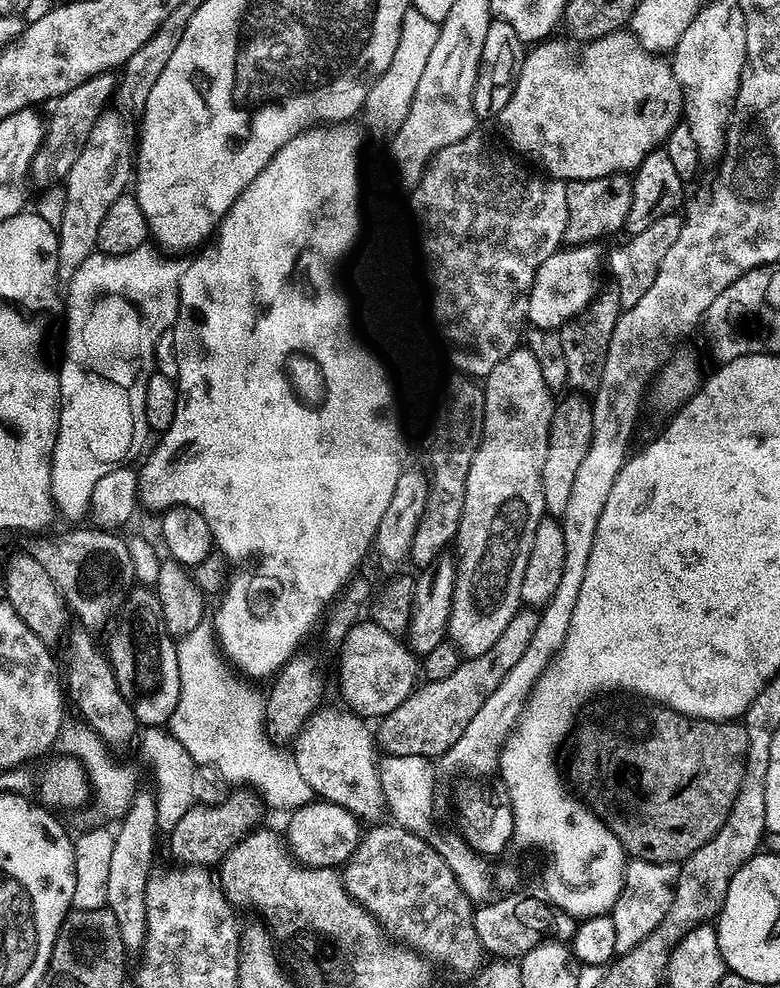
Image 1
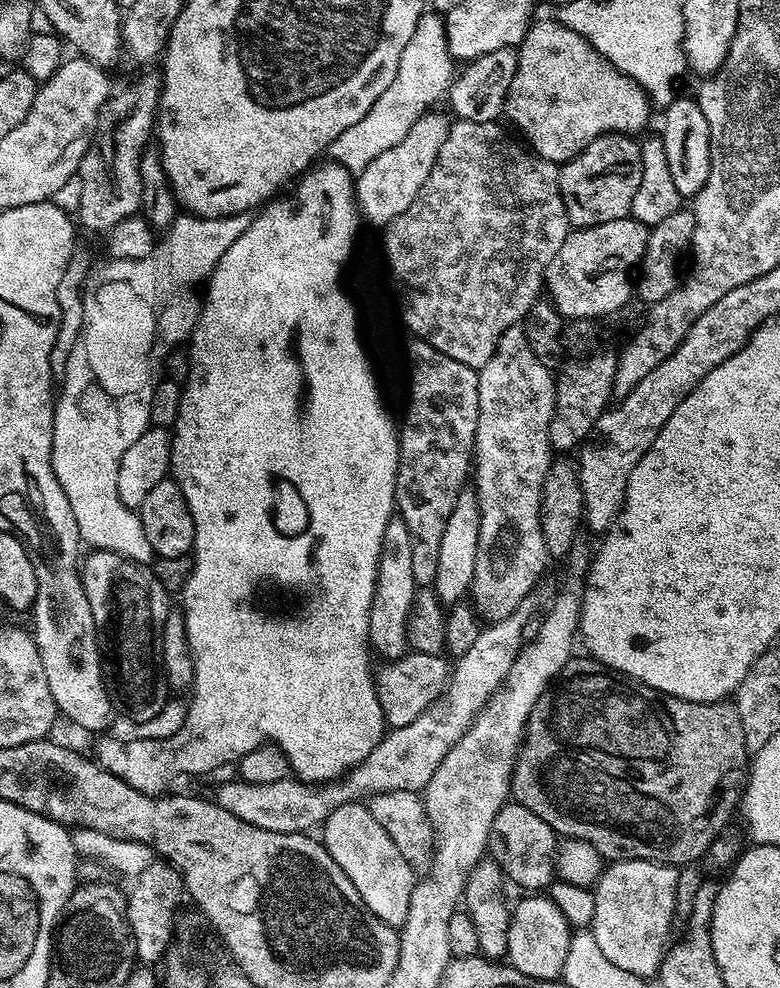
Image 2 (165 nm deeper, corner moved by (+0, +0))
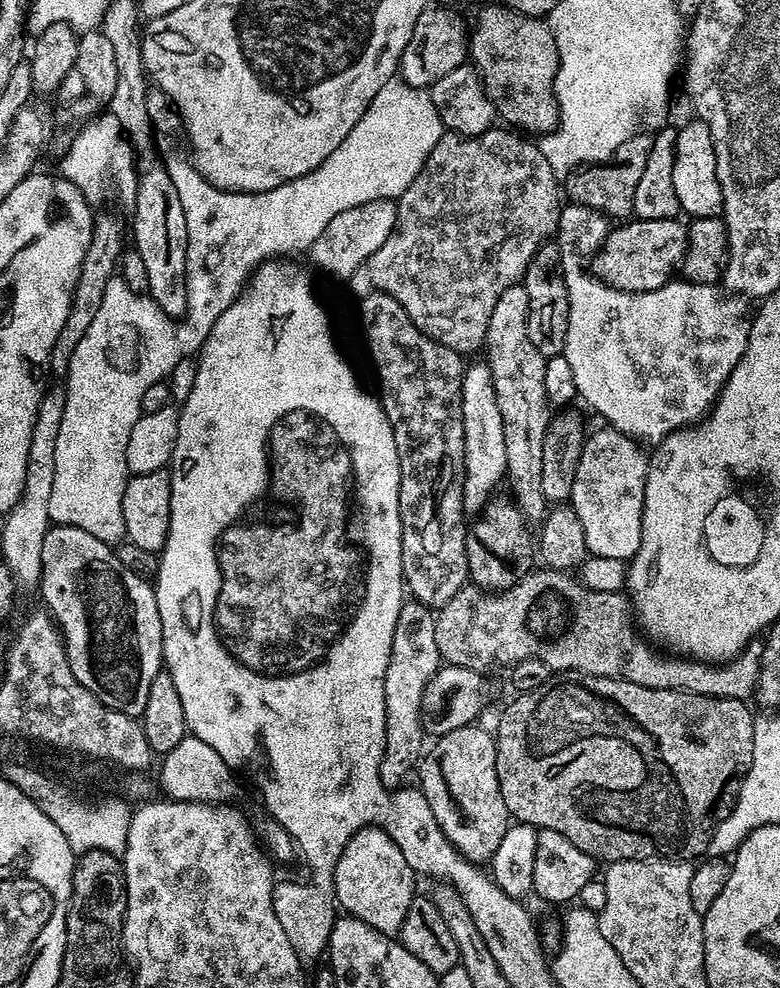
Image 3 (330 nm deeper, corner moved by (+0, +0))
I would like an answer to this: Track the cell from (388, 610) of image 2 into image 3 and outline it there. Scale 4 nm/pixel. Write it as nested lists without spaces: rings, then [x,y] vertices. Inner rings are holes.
[[[409,599],[402,606],[398,622],[394,626],[392,653],[384,678],[386,746],[380,767],[382,782],[390,790],[396,790],[396,787],[407,778],[408,771],[411,768],[413,771],[417,767],[422,749],[425,747],[426,733],[423,724],[420,723],[422,694],[426,690],[426,682],[430,682],[433,674],[442,667],[438,642],[434,642],[435,625],[436,617],[433,609],[418,600]]]

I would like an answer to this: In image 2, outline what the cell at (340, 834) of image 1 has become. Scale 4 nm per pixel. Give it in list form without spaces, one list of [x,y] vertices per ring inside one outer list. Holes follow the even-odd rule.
[[[357,801],[336,808],[322,823],[320,832],[324,848],[353,882],[368,911],[387,925],[403,927],[415,888],[416,872],[402,857],[386,830],[370,814],[367,805]]]

